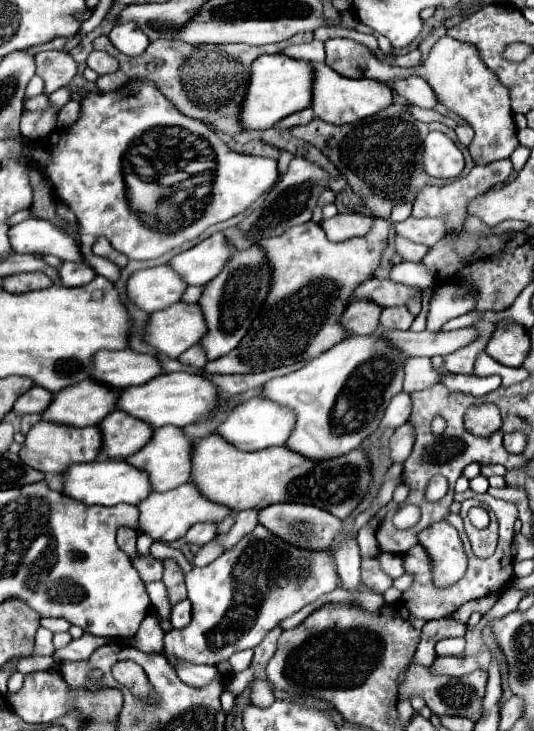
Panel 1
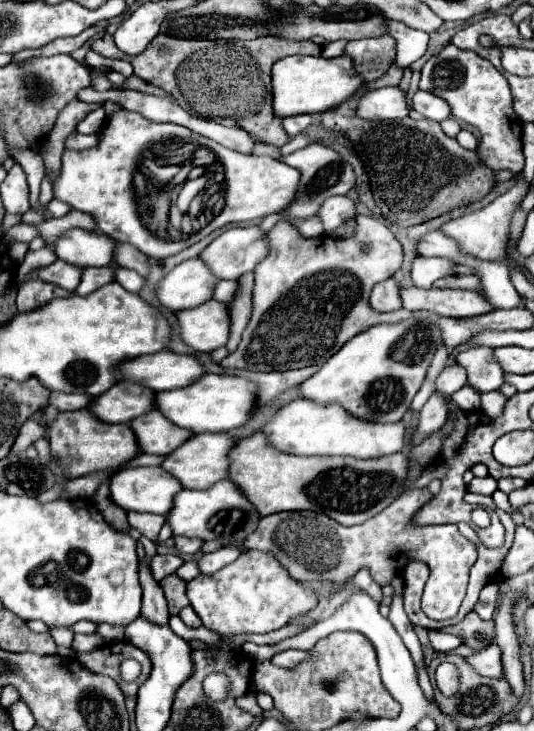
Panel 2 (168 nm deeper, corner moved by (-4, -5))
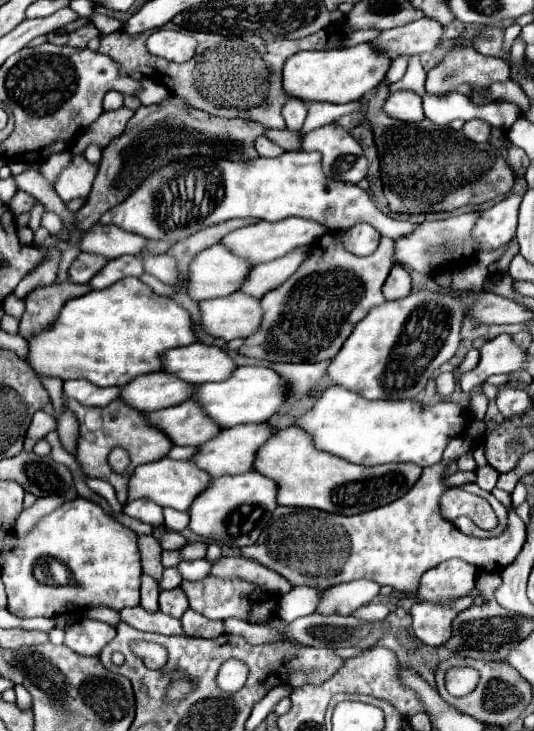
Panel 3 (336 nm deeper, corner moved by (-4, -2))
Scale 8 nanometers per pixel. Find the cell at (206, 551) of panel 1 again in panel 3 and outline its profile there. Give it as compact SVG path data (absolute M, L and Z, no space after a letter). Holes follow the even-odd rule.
M164 569L162 579L160 579L160 589L176 589L176 587L180 587L180 583L182 583L182 579L176 569Z

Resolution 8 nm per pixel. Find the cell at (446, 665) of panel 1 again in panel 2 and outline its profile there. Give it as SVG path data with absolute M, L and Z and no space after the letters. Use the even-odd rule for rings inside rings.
M490 644L488 648L484 648L480 652L474 652L472 656L466 658L466 662L480 676L490 676L490 678L500 678L502 676L500 652L498 652L498 648L494 648L494 644Z

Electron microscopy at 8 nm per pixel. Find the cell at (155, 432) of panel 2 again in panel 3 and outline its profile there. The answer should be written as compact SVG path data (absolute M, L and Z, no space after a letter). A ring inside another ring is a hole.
M196 401L148 413L148 419L152 425L162 429L174 445L198 447L222 431L222 427L218 427Z

